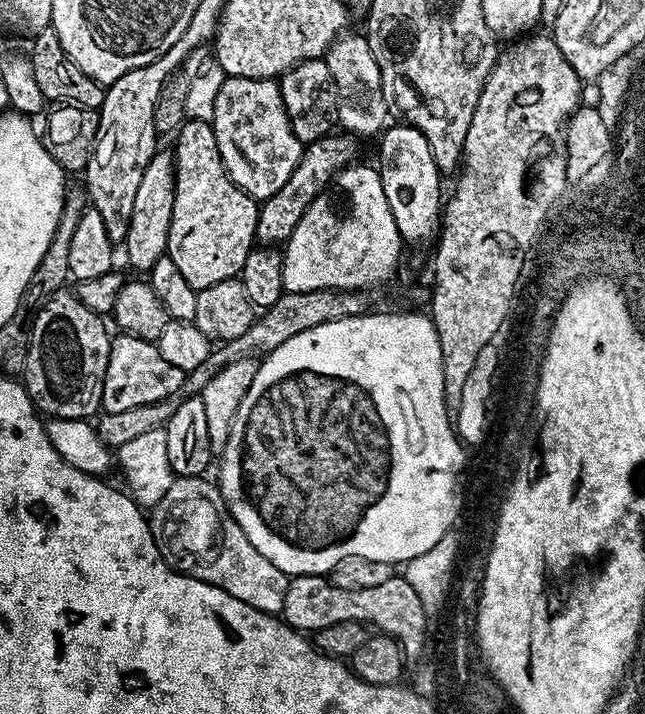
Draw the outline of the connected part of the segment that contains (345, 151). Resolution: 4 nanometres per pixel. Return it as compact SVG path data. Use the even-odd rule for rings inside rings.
M352 134L336 135L326 135L321 140L315 140L314 143L307 145L298 166L294 166L294 174L290 174L286 186L282 186L278 194L274 194L259 205L256 214L256 240L261 245L280 246L287 242L294 226L298 226L302 214L306 214L310 202L314 202L316 195L332 183L336 173L349 167L357 159L355 158L357 137Z

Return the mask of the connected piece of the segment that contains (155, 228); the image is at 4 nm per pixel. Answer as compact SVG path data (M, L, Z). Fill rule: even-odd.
M157 150L142 174L142 183L134 197L134 214L130 216L130 230L124 239L123 251L128 251L128 264L137 268L137 273L151 273L154 262L165 256L170 238L170 222L174 214L176 194L176 162L171 151Z

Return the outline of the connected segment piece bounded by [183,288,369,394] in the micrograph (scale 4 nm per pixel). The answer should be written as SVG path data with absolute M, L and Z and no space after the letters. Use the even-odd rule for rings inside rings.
M323 288L322 290L306 290L305 292L285 292L274 306L263 309L252 321L250 330L238 338L221 343L195 370L187 373L183 391L188 394L198 394L226 366L235 360L241 360L244 356L267 354L274 351L282 342L294 338L294 334L302 334L302 330L314 330L314 326L322 326L326 322L342 322L342 318L354 318L365 315L369 311L368 300L363 291L349 290L347 288Z

